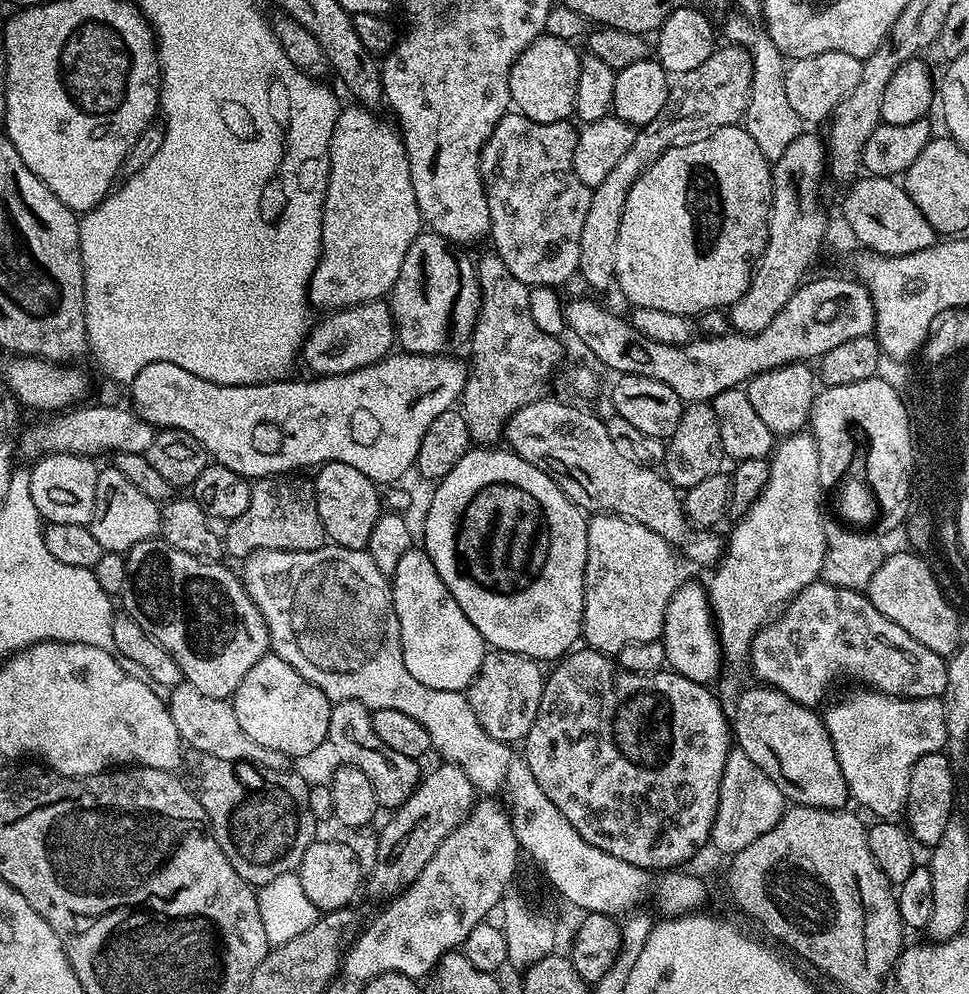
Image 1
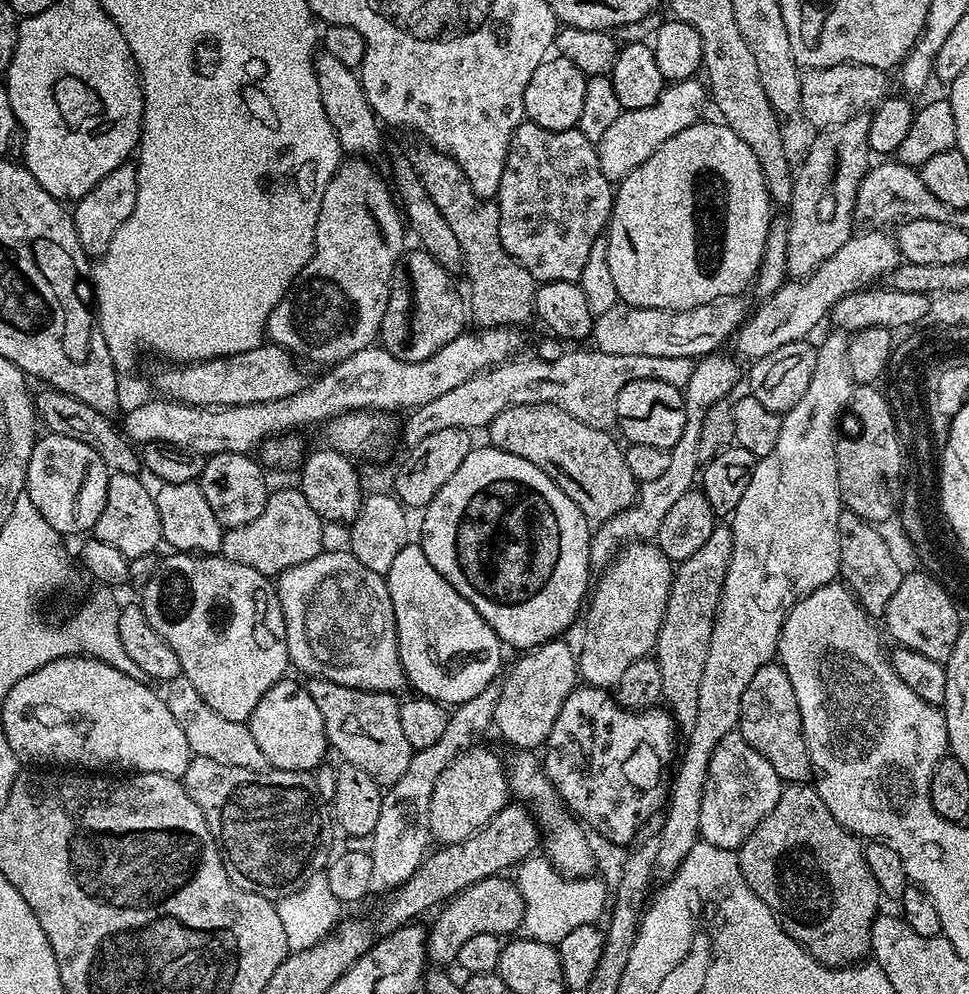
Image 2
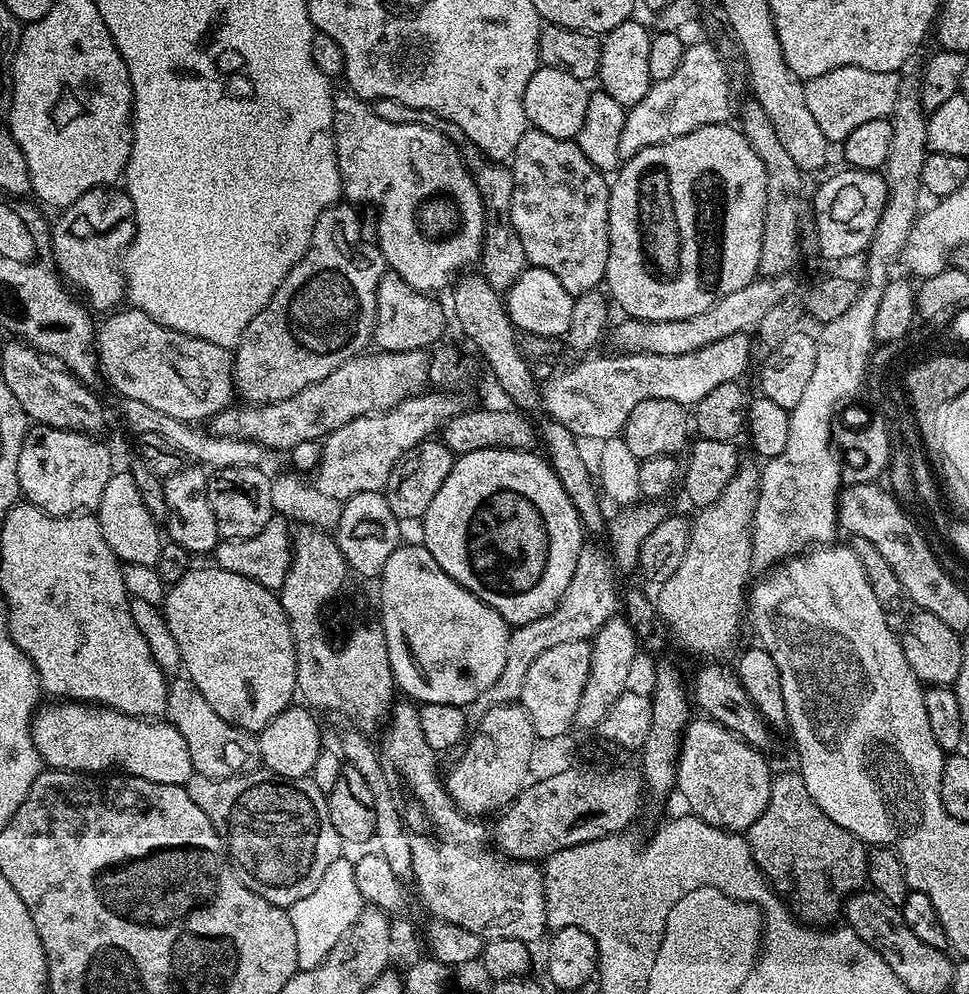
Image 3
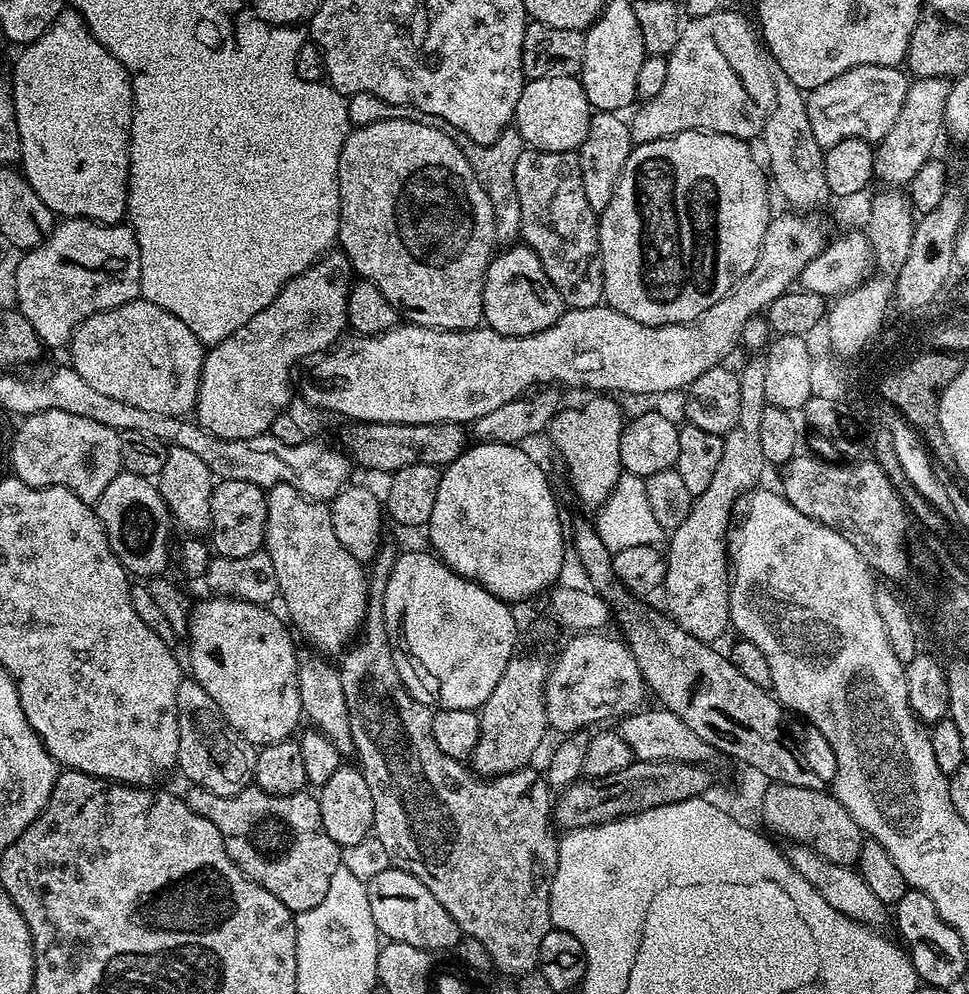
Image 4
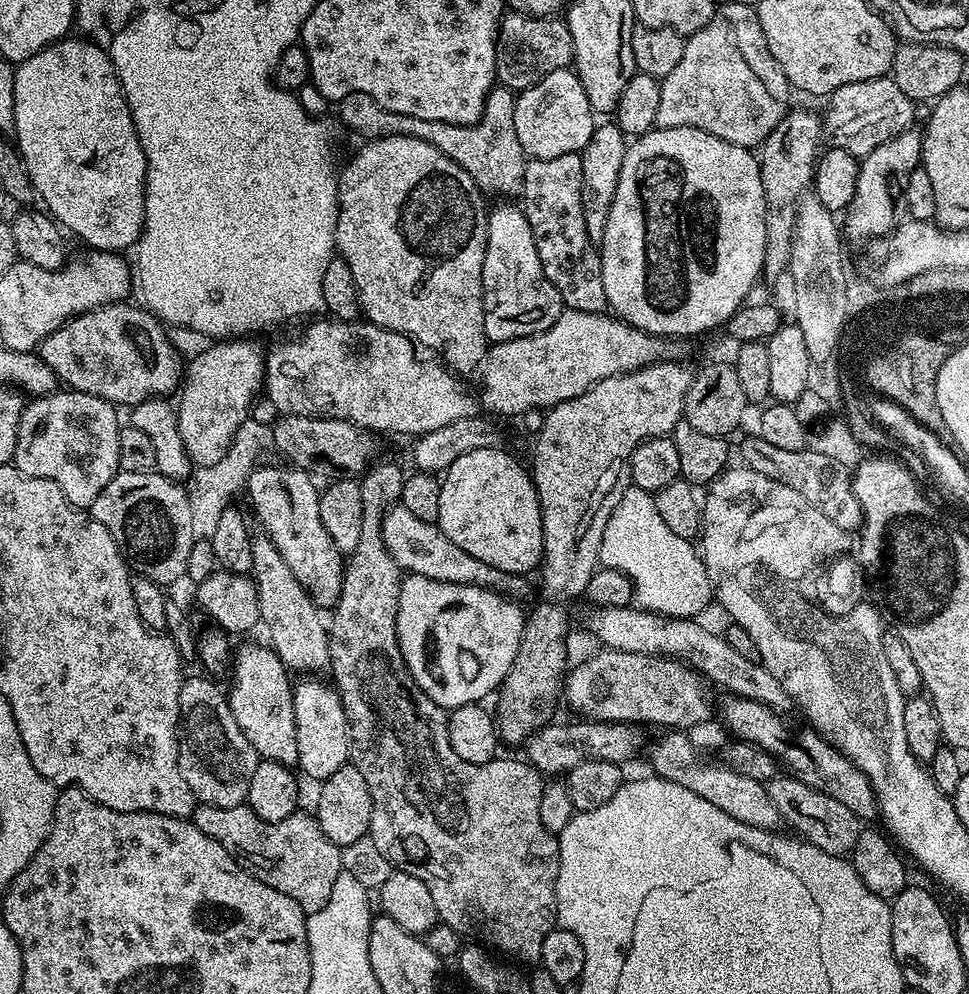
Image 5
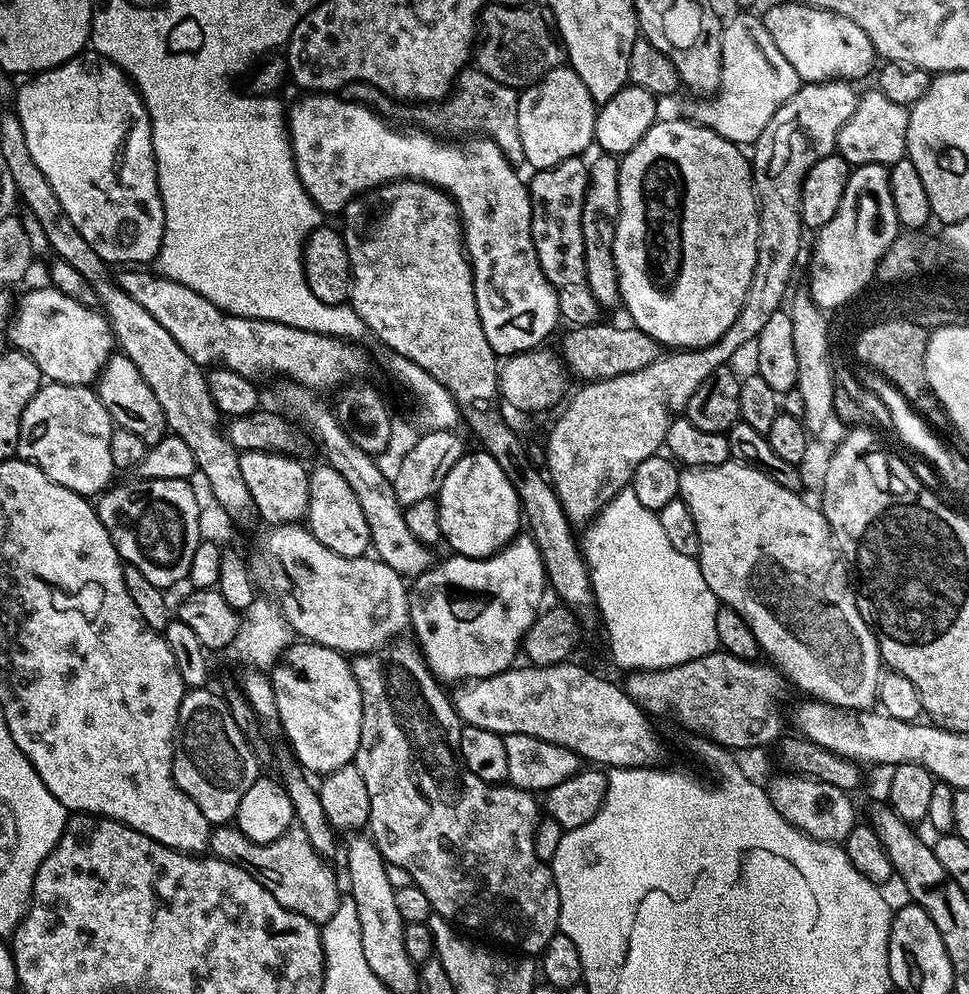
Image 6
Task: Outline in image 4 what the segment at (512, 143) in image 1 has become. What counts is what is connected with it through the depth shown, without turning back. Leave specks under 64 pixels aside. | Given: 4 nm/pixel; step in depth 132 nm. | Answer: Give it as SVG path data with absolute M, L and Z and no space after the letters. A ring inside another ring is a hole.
M525 147L524 153L518 158L518 166L514 166L514 186L518 186L518 206L522 206L522 226L520 235L523 243L531 248L532 252L542 262L542 270L554 282L558 294L564 299L569 309L593 308L594 305L604 300L604 267L600 257L600 225L598 213L592 209L590 202L586 200L586 189L582 186L582 170L580 169L580 157L576 152L547 152L541 148Z

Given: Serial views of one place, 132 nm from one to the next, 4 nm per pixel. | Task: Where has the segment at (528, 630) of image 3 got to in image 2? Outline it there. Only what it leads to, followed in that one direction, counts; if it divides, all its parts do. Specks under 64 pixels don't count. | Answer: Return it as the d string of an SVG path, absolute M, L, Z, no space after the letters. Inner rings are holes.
M493 682L490 686L486 686L486 690L482 690L482 694L476 694L474 698L455 705L448 717L446 730L442 730L442 738L438 738L438 742L434 742L431 746L415 749L410 758L410 766L406 766L406 774L402 774L402 778L398 778L398 782L391 784L384 792L382 810L378 814L378 826L374 826L370 837L370 843L372 843L372 848L370 847L372 869L370 870L370 882L368 883L369 893L387 894L399 888L401 884L405 884L411 878L414 870L418 870L418 866L423 864L424 857L430 848L428 811L430 810L430 798L434 794L434 786L438 782L438 778L442 778L442 770L446 770L450 766L450 762L454 762L462 753L473 747L475 740L472 739L479 732L484 732L487 728L491 729L493 727L492 715L496 709L499 696L500 684Z

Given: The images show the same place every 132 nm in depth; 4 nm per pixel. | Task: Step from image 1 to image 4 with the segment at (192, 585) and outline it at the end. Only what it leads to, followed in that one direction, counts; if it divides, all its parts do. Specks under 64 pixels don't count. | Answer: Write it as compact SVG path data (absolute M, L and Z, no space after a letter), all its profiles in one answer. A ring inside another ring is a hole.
M219 594L211 598L213 600L204 600L197 608L195 605L188 617L186 643L188 664L192 667L191 679L197 680L202 690L214 698L228 725L249 744L263 746L289 739L302 721L299 700L301 665L296 664L296 644L292 641L289 625L283 619L280 621L271 612L271 607L263 604L234 600Z

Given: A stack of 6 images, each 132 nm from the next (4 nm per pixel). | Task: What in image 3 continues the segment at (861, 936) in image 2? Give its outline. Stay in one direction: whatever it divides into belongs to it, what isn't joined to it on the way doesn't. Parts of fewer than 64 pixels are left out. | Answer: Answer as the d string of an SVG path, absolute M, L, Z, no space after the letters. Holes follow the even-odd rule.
M777 771L773 775L770 802L762 818L758 818L758 822L746 830L746 839L754 862L765 880L787 904L789 912L809 926L831 925L835 921L832 919L841 915L844 901L865 887L868 878L868 848L864 841L850 834L850 830L842 830L838 822L826 818L826 814L818 810L818 802L810 798L806 782L802 782L799 771Z

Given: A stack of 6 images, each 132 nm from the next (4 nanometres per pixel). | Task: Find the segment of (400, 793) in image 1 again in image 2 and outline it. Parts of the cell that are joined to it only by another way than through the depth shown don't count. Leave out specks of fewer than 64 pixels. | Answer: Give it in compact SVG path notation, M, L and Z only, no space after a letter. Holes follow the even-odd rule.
M315 678L309 679L306 687L310 698L314 698L314 706L318 706L318 714L322 714L331 751L337 752L343 763L366 770L384 790L406 774L414 750L402 730L401 701L393 693L363 692L360 688L338 686L329 680Z

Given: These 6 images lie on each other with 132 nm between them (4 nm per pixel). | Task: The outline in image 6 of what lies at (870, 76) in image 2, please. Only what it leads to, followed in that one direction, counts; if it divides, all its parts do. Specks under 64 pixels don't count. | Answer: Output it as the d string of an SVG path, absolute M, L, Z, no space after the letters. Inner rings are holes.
M872 90L859 97L856 101L854 114L838 130L836 152L849 166L861 164L882 164L891 166L905 159L908 143L906 130L908 129L909 109L898 102L892 102L886 94L879 90Z

